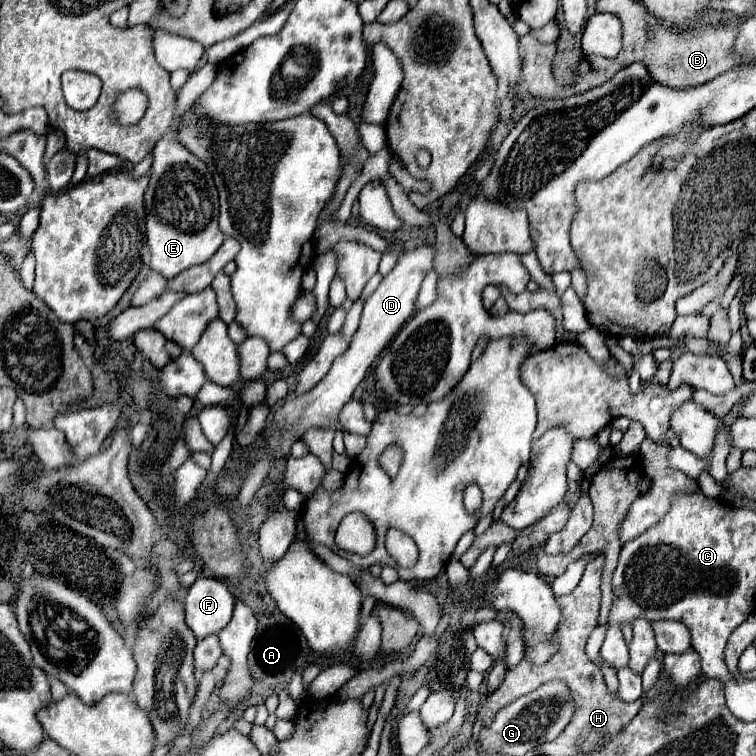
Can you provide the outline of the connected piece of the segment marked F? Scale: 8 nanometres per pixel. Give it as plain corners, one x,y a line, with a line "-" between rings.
197,578
185,598
185,622
201,640
223,630
233,616
235,598
217,578

